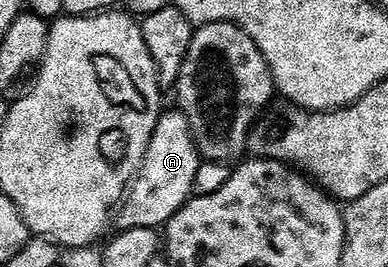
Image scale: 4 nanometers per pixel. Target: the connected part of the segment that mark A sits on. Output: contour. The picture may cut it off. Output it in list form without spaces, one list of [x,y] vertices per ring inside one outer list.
[[[179,108],[165,109],[161,113],[154,136],[150,140],[148,155],[144,158],[142,173],[133,181],[118,210],[120,230],[130,228],[167,227],[169,220],[193,197],[196,177],[200,174],[202,155],[192,135],[190,120]]]

